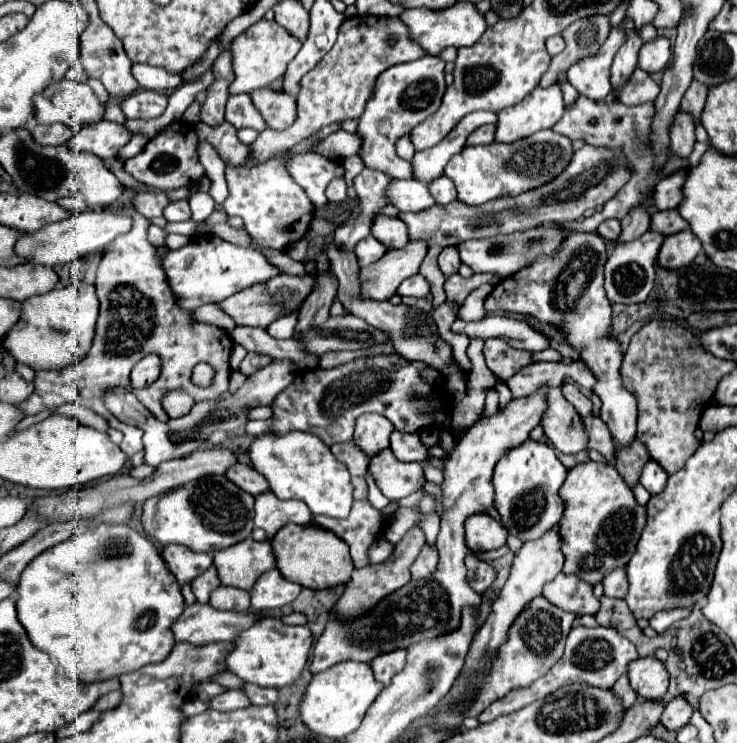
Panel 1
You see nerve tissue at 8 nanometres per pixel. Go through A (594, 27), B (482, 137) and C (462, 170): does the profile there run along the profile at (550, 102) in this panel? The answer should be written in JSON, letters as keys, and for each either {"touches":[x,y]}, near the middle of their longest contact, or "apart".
{"A":{"touches":[545,87]},"B":{"touches":[494,132]},"C":{"touches":[523,137]}}

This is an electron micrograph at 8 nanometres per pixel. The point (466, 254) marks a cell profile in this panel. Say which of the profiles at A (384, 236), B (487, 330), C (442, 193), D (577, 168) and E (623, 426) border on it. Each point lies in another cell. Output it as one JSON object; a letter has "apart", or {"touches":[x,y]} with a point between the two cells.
{"A":"apart","B":"apart","C":"apart","D":{"touches":[505,234]},"E":{"touches":[537,257]}}

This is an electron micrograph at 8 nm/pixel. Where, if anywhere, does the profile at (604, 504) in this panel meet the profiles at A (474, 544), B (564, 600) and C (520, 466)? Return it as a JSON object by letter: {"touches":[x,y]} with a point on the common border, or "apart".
{"A":"apart","B":{"touches":[578,577]},"C":{"touches":[561,497]}}

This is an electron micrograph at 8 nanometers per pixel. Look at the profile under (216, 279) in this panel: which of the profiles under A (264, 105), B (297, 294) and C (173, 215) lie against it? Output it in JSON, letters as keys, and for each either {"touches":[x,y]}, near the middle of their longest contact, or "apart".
{"A":"apart","B":{"touches":[248,286]},"C":"apart"}

